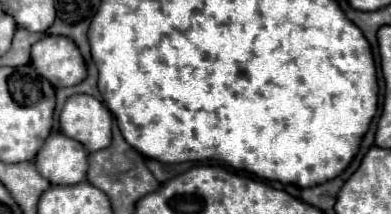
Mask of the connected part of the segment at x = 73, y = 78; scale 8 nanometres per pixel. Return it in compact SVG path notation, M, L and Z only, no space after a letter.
M46 35L34 43L30 63L54 87L70 87L86 77L84 59L72 39Z

